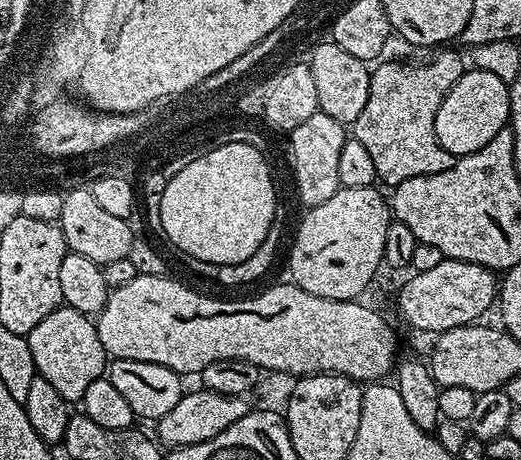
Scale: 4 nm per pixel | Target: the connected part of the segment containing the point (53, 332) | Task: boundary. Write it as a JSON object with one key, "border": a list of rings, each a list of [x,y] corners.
{"border":[[[60,306],[25,337],[31,347],[37,375],[43,376],[55,390],[60,390],[67,402],[80,402],[84,390],[88,390],[92,382],[103,379],[107,371],[108,357],[100,342],[97,323],[80,310]]]}

